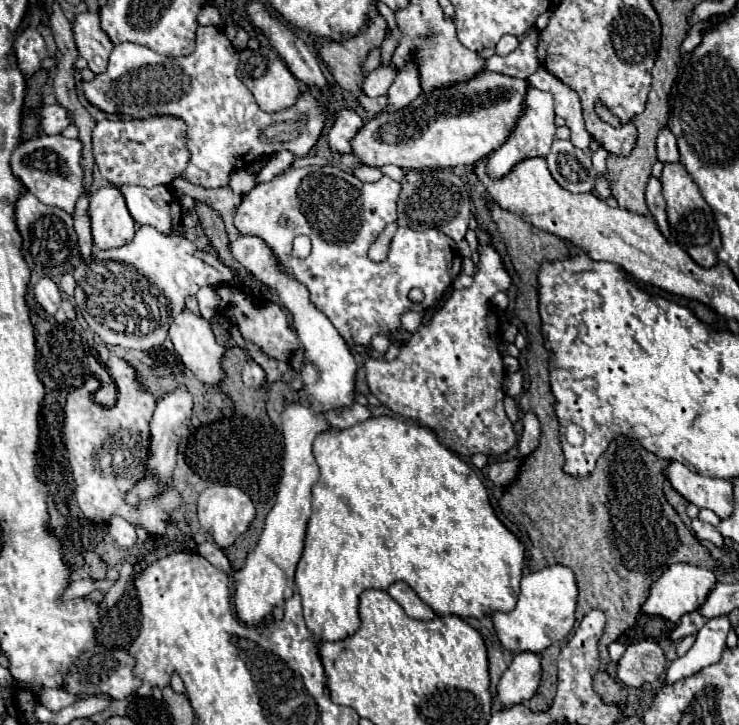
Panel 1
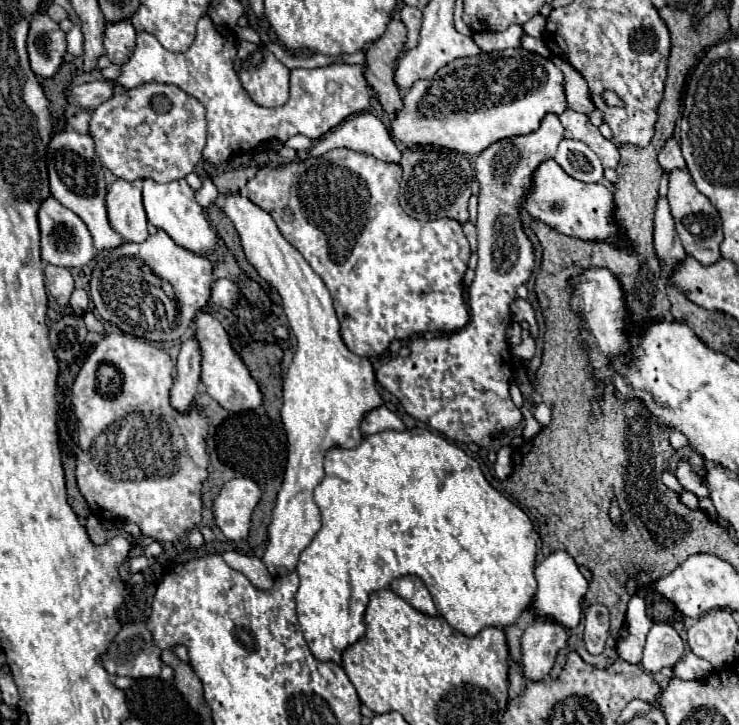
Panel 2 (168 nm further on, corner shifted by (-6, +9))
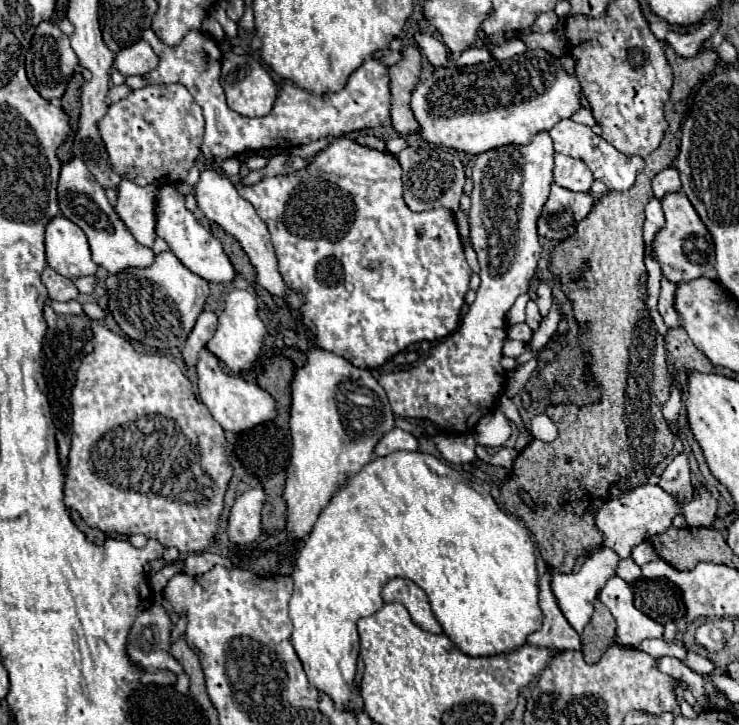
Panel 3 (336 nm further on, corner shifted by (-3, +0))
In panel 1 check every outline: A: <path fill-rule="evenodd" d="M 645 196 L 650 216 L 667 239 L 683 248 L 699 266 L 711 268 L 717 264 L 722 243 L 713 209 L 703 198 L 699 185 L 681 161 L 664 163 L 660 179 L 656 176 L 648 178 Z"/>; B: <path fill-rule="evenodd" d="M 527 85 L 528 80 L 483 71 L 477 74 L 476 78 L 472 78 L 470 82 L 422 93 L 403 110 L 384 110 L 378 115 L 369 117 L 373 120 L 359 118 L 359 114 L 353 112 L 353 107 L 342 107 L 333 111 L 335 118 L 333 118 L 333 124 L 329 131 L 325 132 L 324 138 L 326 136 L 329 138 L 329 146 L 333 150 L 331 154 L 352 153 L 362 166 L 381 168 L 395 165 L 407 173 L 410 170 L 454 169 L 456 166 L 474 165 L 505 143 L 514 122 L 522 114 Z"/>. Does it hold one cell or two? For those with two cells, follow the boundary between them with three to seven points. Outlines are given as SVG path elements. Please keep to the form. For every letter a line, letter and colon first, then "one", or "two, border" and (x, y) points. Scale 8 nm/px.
A: two, border (660, 179), (665, 209), (670, 238)
B: two, border (365, 120), (349, 140), (351, 152)

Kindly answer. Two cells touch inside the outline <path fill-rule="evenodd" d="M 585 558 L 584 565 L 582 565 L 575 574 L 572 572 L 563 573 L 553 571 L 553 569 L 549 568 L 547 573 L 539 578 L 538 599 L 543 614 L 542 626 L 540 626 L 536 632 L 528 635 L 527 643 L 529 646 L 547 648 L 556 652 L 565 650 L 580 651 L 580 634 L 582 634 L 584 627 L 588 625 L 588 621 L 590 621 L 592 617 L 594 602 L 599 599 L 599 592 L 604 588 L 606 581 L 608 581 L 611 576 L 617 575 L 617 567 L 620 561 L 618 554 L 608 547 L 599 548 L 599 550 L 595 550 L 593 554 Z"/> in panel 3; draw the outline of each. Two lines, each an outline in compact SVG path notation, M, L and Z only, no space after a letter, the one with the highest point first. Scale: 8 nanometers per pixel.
M608 547L599 548L599 550L595 550L593 554L585 558L584 565L575 574L553 571L551 568L547 570L556 603L558 603L558 607L566 617L568 624L576 630L578 635L582 634L584 627L588 625L588 621L592 617L594 602L599 599L599 592L604 588L606 581L611 576L617 575L617 567L620 561L618 554Z
M545 573L539 578L539 605L542 610L542 626L527 637L529 646L547 648L556 652L572 650L580 651L581 640L576 630L568 624L562 614L556 598L552 593L551 579Z

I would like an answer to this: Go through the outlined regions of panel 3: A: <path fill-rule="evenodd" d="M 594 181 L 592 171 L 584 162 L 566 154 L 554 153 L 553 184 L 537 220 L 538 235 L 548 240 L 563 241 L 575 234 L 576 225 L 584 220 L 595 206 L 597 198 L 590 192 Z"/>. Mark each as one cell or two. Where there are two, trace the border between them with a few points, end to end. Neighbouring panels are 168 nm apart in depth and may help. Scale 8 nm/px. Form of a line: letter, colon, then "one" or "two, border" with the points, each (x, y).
A: two, border (553, 183), (555, 182), (573, 191), (589, 192)

